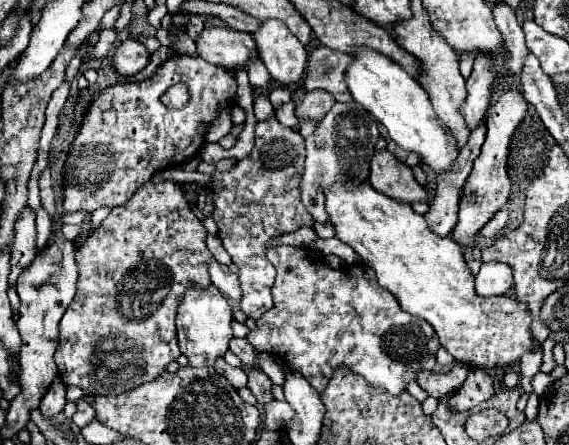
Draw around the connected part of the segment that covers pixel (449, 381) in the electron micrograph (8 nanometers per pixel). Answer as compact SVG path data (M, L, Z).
M456 363L456 367L452 371L448 371L446 375L440 375L440 373L434 373L434 371L418 371L416 381L428 395L440 399L446 393L458 391L467 375L468 367L464 363Z

